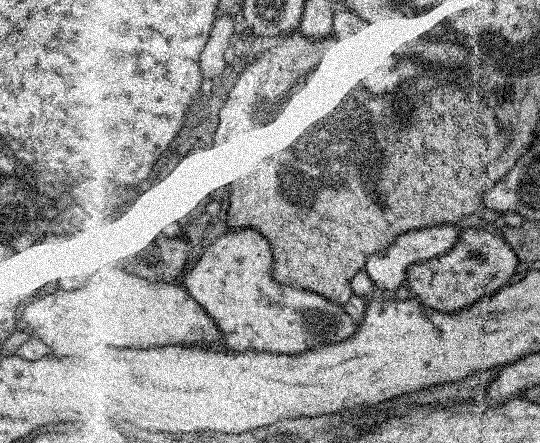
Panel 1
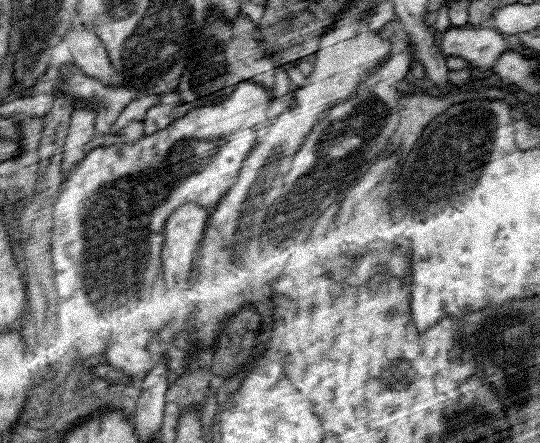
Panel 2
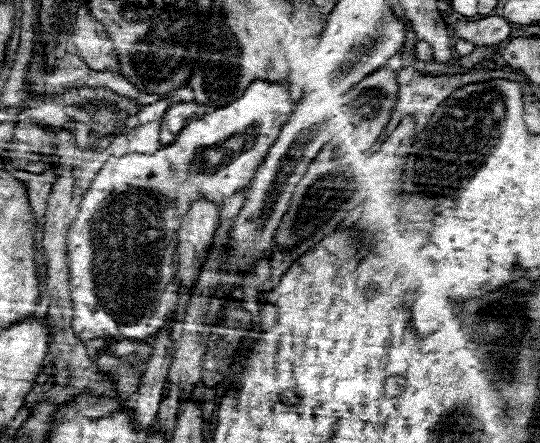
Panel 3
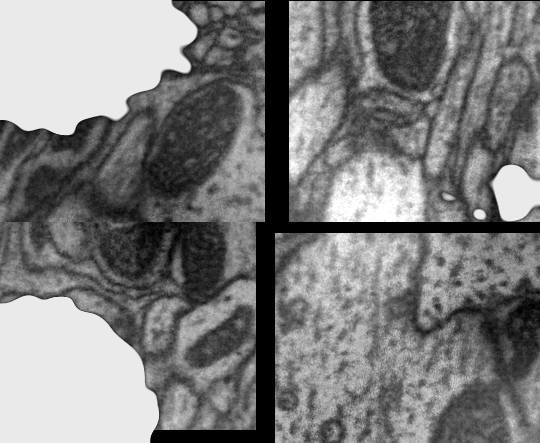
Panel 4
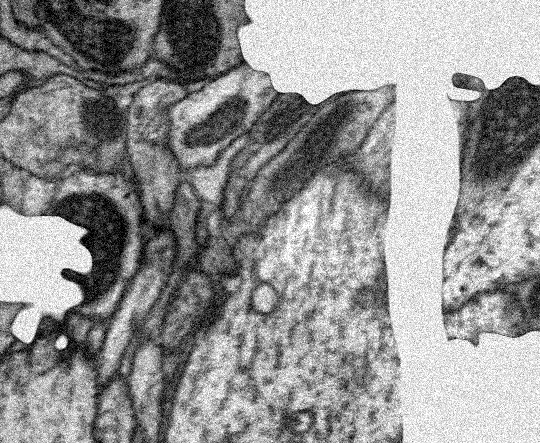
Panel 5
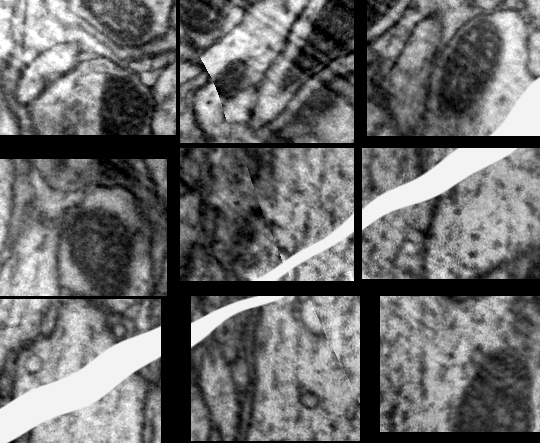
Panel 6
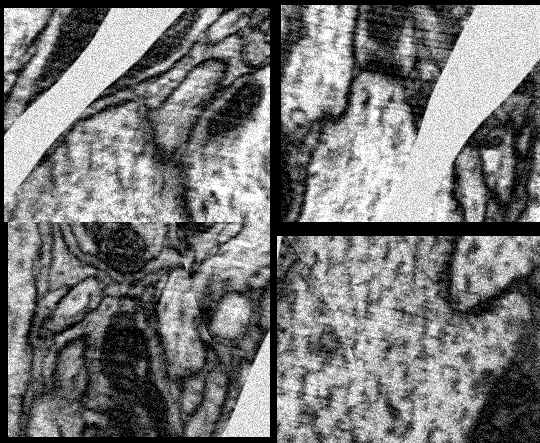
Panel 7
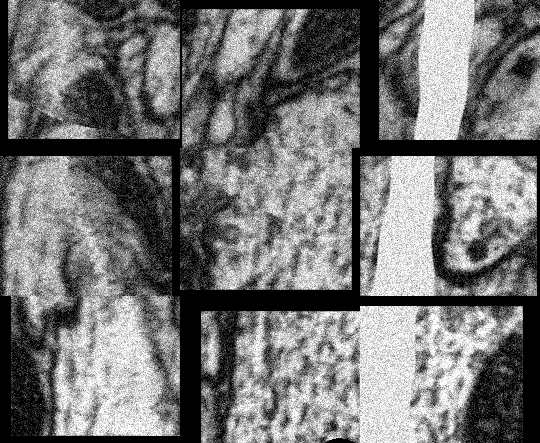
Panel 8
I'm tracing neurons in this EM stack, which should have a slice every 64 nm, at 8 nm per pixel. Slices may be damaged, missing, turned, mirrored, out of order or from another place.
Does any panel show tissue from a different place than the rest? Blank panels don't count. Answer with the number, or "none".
1

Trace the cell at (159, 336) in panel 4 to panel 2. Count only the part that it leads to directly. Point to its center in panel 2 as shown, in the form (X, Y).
(162, 115)

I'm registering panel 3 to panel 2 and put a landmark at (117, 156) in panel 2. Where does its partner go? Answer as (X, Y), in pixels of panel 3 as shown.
(130, 162)

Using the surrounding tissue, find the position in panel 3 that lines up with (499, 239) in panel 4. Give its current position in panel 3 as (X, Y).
(491, 219)

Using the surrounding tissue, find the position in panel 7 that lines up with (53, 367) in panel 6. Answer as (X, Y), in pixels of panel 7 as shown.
(350, 156)

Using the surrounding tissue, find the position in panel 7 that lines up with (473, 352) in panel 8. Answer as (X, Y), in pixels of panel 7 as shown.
(477, 367)

